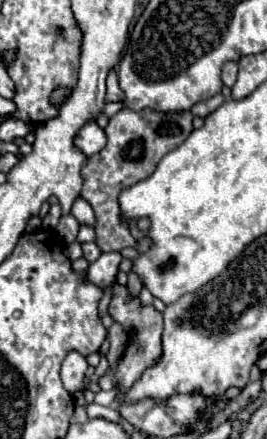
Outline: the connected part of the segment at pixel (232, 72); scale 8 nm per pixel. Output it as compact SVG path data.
M226 62L222 68L222 82L232 88L236 82L236 74L238 74L238 64L236 62Z

